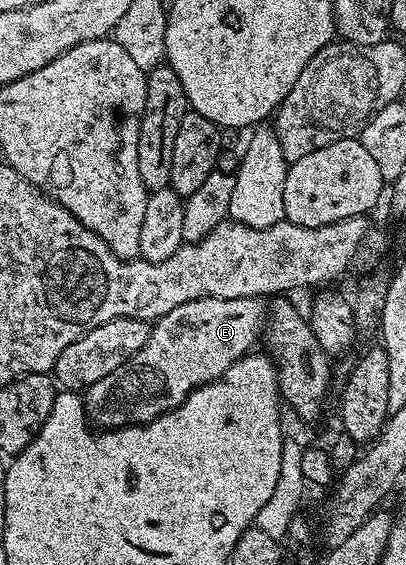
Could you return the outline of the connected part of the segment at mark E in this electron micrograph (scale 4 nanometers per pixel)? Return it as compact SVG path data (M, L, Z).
M202 298L173 308L173 312L151 326L151 335L149 340L145 340L145 348L141 348L141 352L117 368L117 372L109 372L105 380L97 380L97 384L90 386L82 395L88 419L96 427L119 430L122 426L143 426L177 409L194 390L219 381L234 362L256 349L255 341L258 338L260 341L269 313L268 307L263 304L258 298Z

